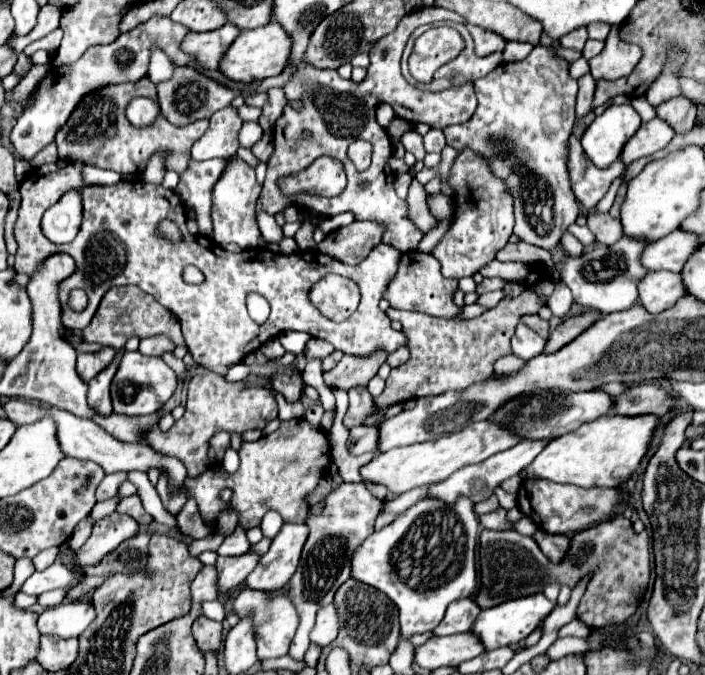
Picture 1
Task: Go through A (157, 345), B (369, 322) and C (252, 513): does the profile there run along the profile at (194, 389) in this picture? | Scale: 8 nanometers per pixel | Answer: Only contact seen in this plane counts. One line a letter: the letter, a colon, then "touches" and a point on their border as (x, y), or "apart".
A: apart
B: touches (213, 371)
C: touches (199, 474)

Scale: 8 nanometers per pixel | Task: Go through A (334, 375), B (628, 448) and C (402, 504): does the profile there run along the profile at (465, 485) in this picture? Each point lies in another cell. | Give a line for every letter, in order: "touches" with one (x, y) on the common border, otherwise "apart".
A: apart
B: touches (534, 457)
C: touches (425, 492)

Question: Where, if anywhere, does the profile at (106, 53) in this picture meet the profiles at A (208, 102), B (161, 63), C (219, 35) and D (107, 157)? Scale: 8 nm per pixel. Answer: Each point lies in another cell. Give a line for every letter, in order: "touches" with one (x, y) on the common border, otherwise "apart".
A: touches (183, 65)
B: touches (163, 53)
C: touches (184, 51)
D: touches (88, 95)

